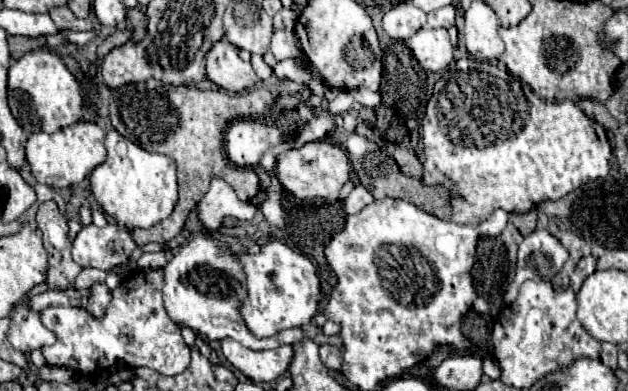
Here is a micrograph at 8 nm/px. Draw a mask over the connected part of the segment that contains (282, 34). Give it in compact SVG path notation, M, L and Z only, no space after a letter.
M275 30L271 36L271 52L277 60L299 58L303 54L293 30Z

